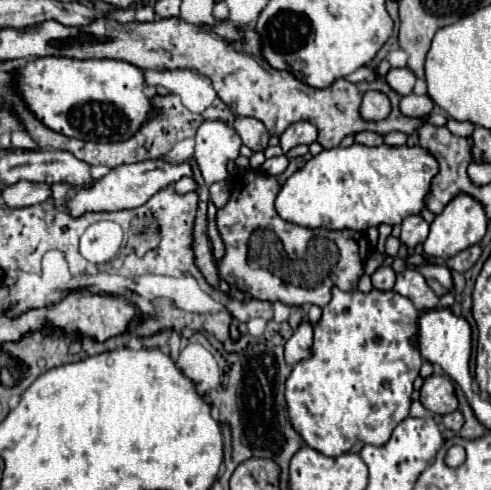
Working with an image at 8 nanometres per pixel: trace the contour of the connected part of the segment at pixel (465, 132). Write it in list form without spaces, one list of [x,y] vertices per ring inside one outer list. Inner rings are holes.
[[[449,117],[447,127],[449,127],[449,131],[451,131],[453,135],[459,135],[459,137],[469,137],[475,129],[473,123],[469,123],[469,121],[455,121],[455,119],[451,119],[451,117]]]

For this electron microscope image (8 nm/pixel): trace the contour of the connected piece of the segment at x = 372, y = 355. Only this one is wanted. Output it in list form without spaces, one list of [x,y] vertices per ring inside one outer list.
[[[333,289],[333,299],[323,307],[323,317],[319,319],[319,323],[315,325],[315,339],[313,339],[313,347],[311,347],[311,355],[307,359],[301,359],[289,379],[287,379],[287,387],[285,387],[285,399],[287,399],[287,411],[289,411],[289,421],[293,425],[293,429],[303,437],[303,441],[317,449],[319,453],[327,455],[327,457],[339,457],[341,453],[359,453],[363,445],[371,443],[371,445],[385,445],[389,441],[389,435],[393,431],[393,427],[397,427],[397,423],[401,423],[401,419],[409,417],[409,407],[411,407],[411,393],[413,393],[413,381],[419,375],[421,369],[421,355],[417,351],[417,347],[413,345],[413,335],[417,333],[417,327],[413,327],[413,319],[417,319],[417,307],[405,299],[403,295],[397,295],[395,291],[369,291],[369,293],[361,293],[361,291],[341,291],[341,289]]]

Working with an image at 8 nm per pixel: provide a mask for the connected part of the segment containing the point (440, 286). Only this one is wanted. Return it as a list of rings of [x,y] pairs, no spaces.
[[[425,265],[419,269],[421,275],[425,277],[427,285],[435,291],[435,295],[445,295],[447,291],[453,291],[453,281],[451,281],[451,271],[447,265]]]

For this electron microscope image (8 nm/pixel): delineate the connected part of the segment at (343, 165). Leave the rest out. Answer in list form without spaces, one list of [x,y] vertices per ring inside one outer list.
[[[419,145],[417,147],[333,147],[311,157],[281,187],[275,209],[295,225],[309,229],[355,229],[367,231],[381,223],[399,225],[407,215],[417,215],[425,207],[429,179],[437,175],[437,161]]]

